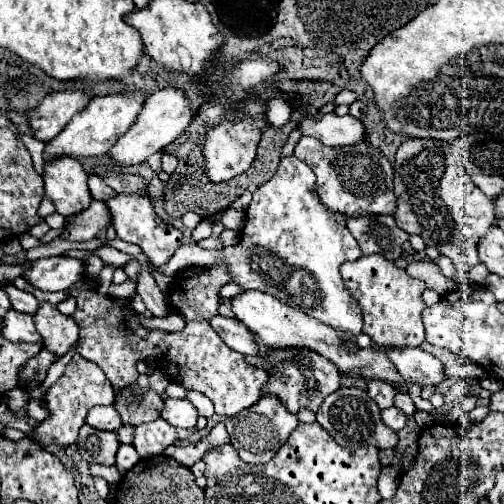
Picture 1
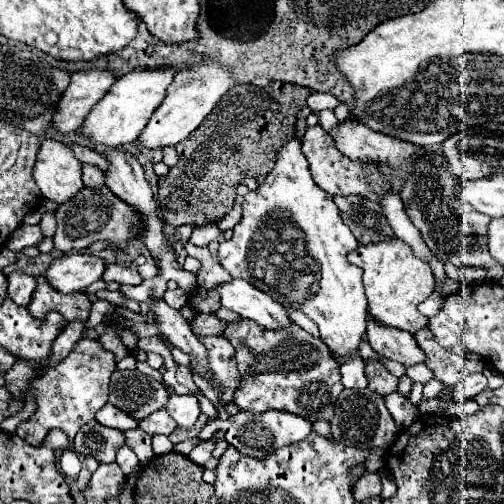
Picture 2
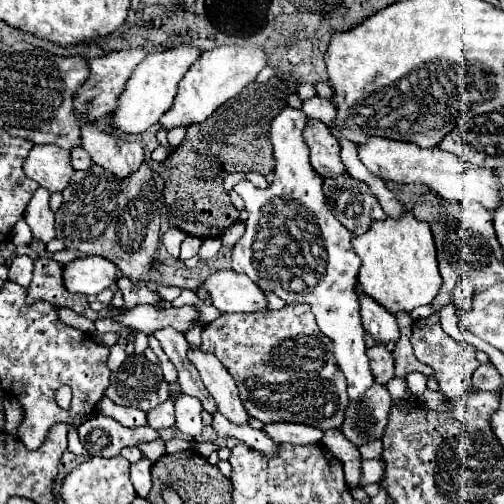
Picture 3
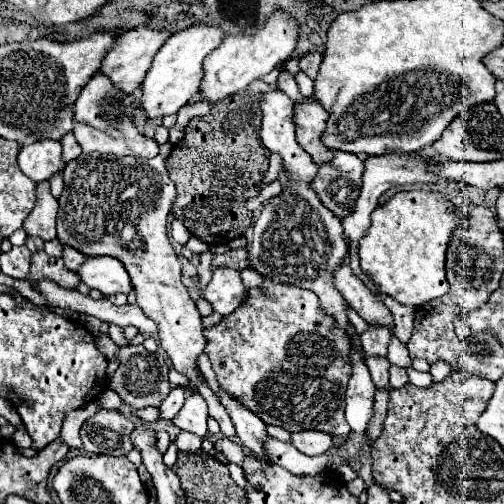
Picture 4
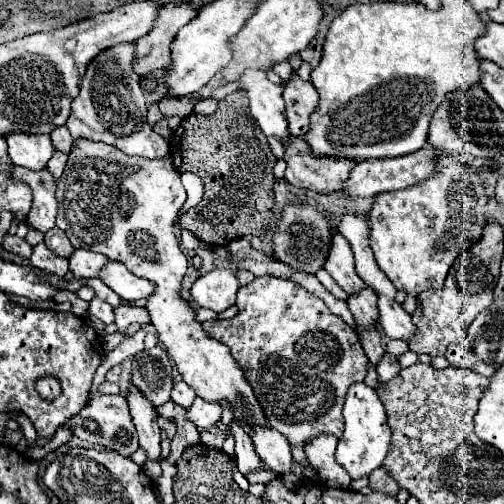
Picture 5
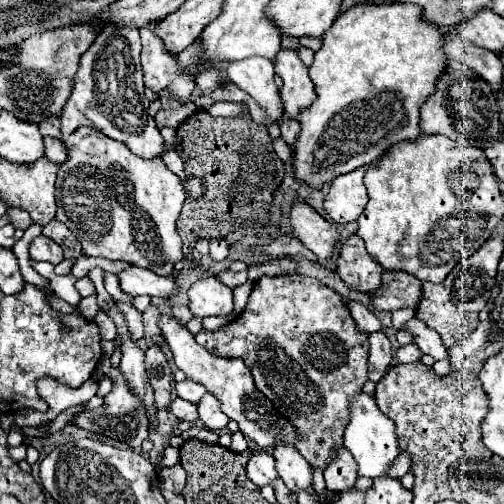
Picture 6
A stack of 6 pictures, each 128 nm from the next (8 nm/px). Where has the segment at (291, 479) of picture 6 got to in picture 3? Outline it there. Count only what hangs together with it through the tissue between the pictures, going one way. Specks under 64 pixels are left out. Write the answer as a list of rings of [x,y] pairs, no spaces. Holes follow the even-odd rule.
[[[188,346],[188,360],[194,364],[194,368],[200,374],[200,380],[204,382],[206,390],[216,400],[218,410],[234,424],[246,424],[250,418],[238,398],[238,388],[228,374],[228,370],[222,366],[222,362],[208,352],[202,352],[200,348]]]

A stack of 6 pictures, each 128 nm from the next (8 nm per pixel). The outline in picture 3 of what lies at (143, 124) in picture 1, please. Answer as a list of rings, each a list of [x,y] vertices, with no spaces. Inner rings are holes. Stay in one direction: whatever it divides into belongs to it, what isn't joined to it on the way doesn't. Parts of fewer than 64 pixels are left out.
[[[220,46],[202,52],[200,58],[190,66],[178,84],[178,92],[172,108],[160,118],[160,128],[172,130],[178,126],[192,126],[204,122],[218,106],[236,96],[246,84],[254,82],[258,72],[264,68],[266,52],[262,48],[240,48],[240,46]]]

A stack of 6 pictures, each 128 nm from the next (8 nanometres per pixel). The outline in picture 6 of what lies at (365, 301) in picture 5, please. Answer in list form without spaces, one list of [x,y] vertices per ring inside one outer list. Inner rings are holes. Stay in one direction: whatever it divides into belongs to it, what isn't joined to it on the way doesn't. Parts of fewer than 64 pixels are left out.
[[[356,234],[342,244],[336,266],[336,274],[348,290],[372,294],[382,284],[382,268],[368,256],[364,242]]]

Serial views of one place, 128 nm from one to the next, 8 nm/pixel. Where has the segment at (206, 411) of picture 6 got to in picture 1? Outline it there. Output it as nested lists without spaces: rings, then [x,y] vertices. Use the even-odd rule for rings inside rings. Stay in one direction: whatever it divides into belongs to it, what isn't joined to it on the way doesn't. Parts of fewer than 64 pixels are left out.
[[[166,398],[160,416],[162,416],[164,420],[168,420],[168,424],[172,424],[172,426],[176,426],[176,428],[190,430],[190,428],[196,426],[198,412],[196,412],[196,408],[194,408],[188,400]]]

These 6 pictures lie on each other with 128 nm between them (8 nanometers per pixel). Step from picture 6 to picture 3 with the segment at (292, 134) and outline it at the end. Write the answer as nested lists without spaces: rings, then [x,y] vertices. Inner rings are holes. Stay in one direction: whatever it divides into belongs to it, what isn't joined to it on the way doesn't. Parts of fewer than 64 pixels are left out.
[[[348,172],[336,180],[324,180],[324,194],[330,212],[356,236],[368,232],[374,220],[388,218],[370,188],[358,180],[352,180]]]

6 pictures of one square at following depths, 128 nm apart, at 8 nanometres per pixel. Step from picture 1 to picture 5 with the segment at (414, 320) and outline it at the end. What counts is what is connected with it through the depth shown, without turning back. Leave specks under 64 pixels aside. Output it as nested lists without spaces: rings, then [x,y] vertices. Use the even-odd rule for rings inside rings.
[[[460,154],[444,156],[430,180],[414,184],[408,190],[378,194],[368,212],[374,260],[396,290],[406,292],[404,310],[410,314],[416,308],[416,296],[428,288],[442,288],[456,256],[482,236],[488,198],[480,182],[480,172],[472,172],[466,162],[468,158]]]

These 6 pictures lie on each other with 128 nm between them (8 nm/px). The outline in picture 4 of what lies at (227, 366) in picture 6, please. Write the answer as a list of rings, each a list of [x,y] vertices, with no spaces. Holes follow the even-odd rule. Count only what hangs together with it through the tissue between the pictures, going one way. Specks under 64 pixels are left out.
[[[160,146],[160,154],[154,158],[134,158],[124,156],[122,164],[114,156],[88,156],[82,154],[78,160],[66,164],[64,168],[64,192],[60,196],[60,210],[58,210],[58,240],[76,248],[86,256],[112,256],[120,260],[130,274],[138,306],[144,310],[158,324],[158,336],[162,348],[168,352],[172,366],[190,378],[190,386],[200,384],[200,370],[196,370],[198,362],[196,356],[204,350],[204,336],[202,336],[202,320],[194,300],[188,296],[184,284],[180,282],[180,260],[174,254],[174,248],[166,234],[166,220],[170,208],[176,200],[174,182],[168,178],[166,172],[166,158],[172,146]]]

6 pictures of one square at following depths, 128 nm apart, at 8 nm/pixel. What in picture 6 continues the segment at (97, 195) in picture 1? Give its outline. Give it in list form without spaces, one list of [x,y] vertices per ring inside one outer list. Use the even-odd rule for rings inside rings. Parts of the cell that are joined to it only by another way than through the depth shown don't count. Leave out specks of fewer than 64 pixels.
[[[48,118],[48,120],[44,120],[44,124],[40,124],[40,132],[42,132],[44,136],[62,138],[62,136],[60,136],[60,118]]]

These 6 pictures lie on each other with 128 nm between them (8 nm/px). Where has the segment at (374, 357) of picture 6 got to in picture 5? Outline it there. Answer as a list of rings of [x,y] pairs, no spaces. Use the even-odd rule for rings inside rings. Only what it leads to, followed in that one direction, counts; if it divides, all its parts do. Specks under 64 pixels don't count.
[[[384,356],[384,360],[380,360],[380,364],[376,366],[376,372],[378,372],[378,376],[380,376],[382,382],[390,382],[392,376],[398,376],[398,372],[400,372],[398,358]]]

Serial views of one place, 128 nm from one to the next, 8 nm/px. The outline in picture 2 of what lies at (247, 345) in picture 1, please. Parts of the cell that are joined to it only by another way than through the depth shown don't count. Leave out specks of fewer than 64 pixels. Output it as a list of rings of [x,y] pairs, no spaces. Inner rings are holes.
[[[196,314],[196,318],[192,318],[192,332],[196,332],[196,334],[222,336],[224,326],[226,326],[226,322],[218,320],[216,314]]]

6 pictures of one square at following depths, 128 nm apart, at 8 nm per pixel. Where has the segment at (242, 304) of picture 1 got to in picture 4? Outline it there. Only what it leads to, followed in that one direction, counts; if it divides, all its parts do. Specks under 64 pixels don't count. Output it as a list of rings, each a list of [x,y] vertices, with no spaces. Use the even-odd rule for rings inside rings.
[[[216,268],[210,284],[202,292],[202,298],[208,300],[218,314],[228,316],[248,298],[248,290],[242,284],[238,270]]]

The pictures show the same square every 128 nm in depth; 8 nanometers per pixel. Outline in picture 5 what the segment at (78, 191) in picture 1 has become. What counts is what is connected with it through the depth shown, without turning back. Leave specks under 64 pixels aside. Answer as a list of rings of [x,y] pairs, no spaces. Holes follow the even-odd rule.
[[[12,134],[6,138],[8,154],[16,166],[28,170],[44,170],[48,160],[54,156],[54,146],[50,136],[28,136],[28,134]]]

